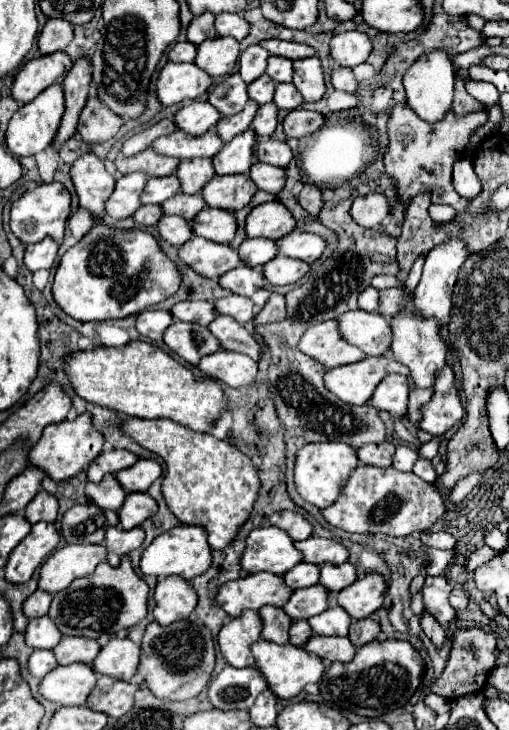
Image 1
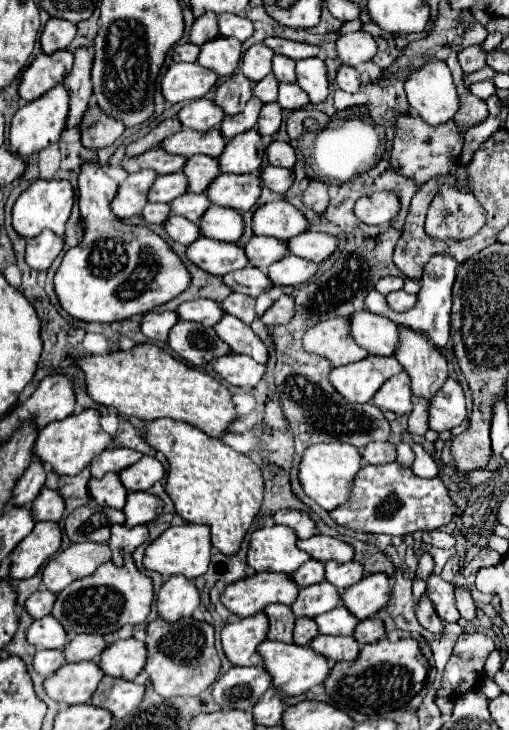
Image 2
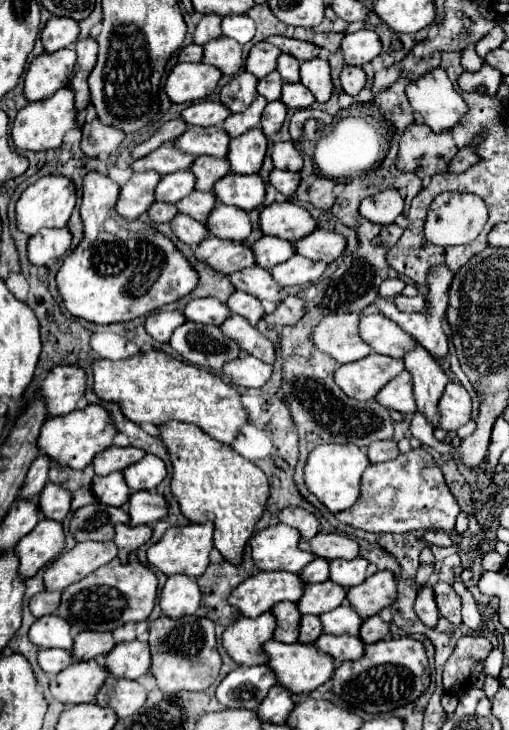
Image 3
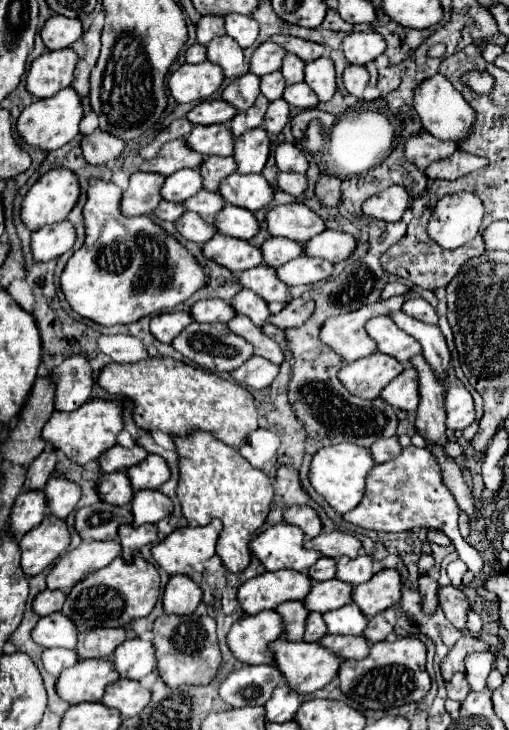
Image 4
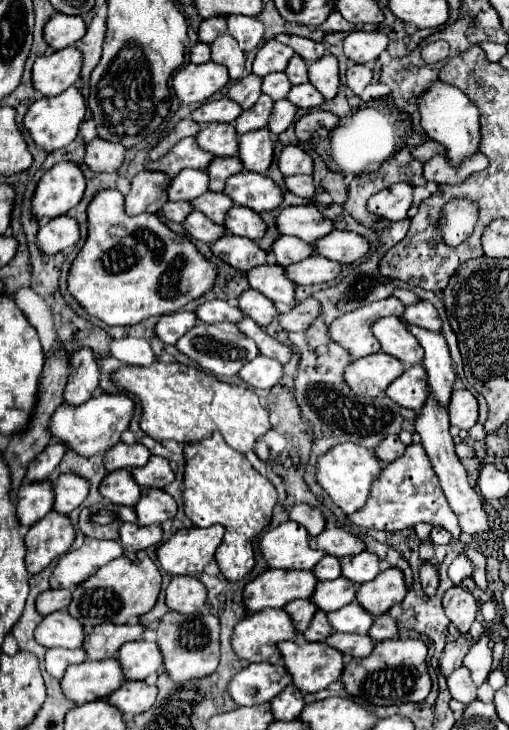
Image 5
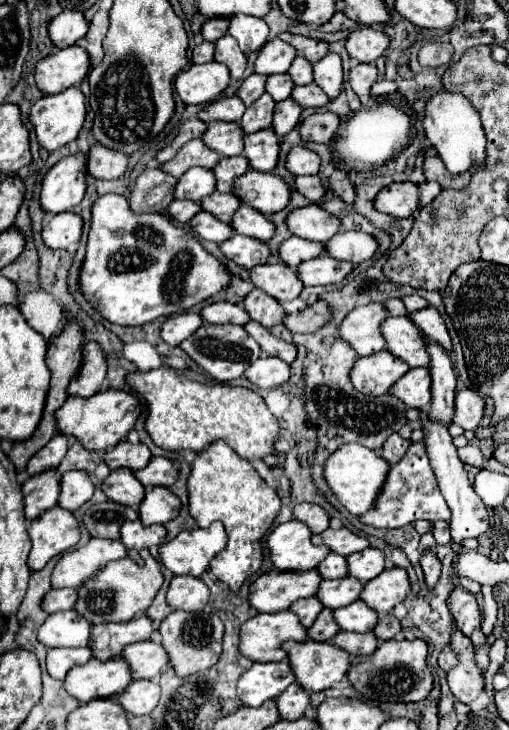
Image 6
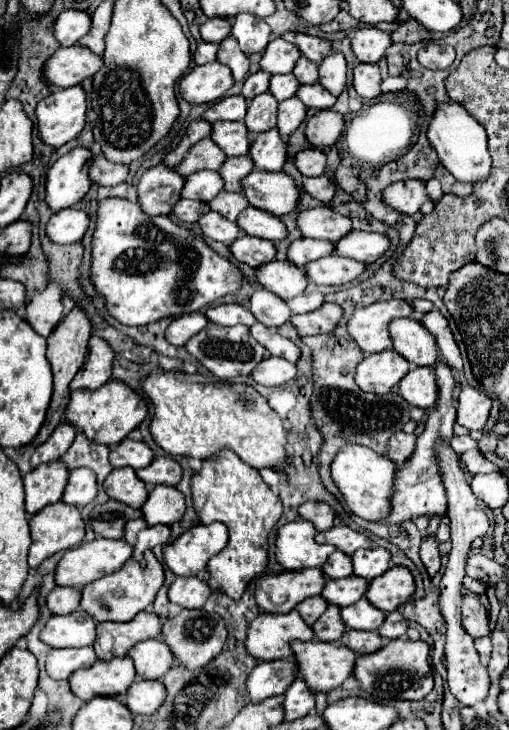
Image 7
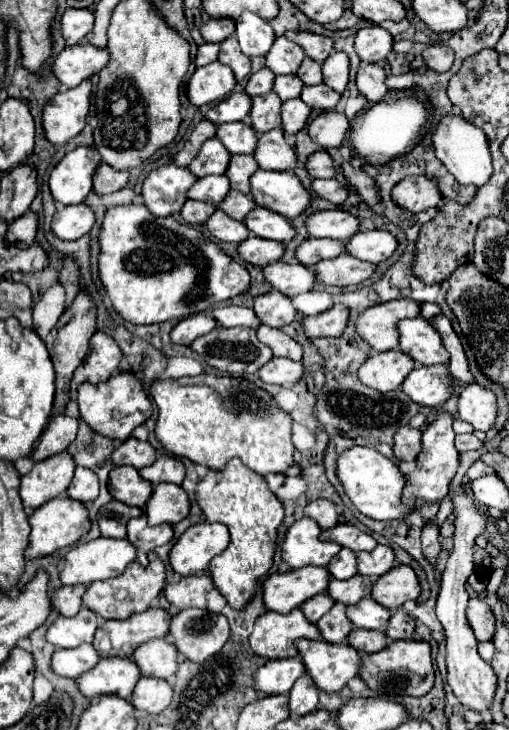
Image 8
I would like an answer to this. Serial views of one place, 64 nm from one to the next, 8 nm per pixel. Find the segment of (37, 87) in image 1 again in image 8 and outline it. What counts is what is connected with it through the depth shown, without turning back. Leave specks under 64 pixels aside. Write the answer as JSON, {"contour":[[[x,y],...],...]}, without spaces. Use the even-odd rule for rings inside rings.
{"contour":[[[88,42],[64,48],[52,62],[52,72],[64,86],[78,86],[98,74],[108,62],[108,50],[100,50]]]}

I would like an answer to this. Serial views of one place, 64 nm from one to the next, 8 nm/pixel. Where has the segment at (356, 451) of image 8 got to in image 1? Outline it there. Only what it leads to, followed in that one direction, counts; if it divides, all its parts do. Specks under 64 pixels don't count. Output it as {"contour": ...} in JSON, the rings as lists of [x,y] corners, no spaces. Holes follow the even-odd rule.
{"contour":[[[312,442],[312,444],[304,444],[304,448],[300,448],[300,452],[296,452],[296,462],[294,462],[294,484],[298,494],[318,506],[318,508],[326,508],[332,502],[336,502],[340,488],[346,484],[350,472],[356,468],[358,458],[356,458],[356,450],[350,448],[344,442]]]}

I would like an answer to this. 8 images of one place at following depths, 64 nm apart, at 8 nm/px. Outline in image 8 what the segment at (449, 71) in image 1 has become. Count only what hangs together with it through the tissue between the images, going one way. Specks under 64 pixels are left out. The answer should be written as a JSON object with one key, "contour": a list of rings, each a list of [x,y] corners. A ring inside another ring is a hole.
{"contour":[[[458,114],[442,116],[442,120],[432,130],[432,146],[438,160],[460,184],[484,186],[490,180],[492,160],[490,160],[490,150],[488,150],[488,140],[484,136],[484,130],[464,120],[464,116],[458,116]]]}

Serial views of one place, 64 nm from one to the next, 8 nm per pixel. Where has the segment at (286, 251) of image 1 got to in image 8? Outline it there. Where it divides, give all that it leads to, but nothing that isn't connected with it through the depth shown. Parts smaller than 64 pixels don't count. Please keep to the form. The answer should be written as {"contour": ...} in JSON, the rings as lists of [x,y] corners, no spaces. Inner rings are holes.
{"contour":[[[368,230],[368,232],[356,232],[356,236],[352,236],[352,240],[346,242],[344,252],[358,260],[378,264],[382,260],[388,260],[394,254],[396,246],[398,242],[390,232]]]}

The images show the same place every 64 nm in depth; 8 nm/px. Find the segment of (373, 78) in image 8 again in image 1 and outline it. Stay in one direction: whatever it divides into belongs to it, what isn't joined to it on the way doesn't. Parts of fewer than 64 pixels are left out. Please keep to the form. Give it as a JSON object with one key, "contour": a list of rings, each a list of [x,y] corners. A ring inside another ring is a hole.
{"contour":[[[336,68],[332,72],[332,78],[330,78],[330,84],[334,90],[344,90],[344,92],[356,92],[358,84],[354,80],[354,74],[350,68]]]}

